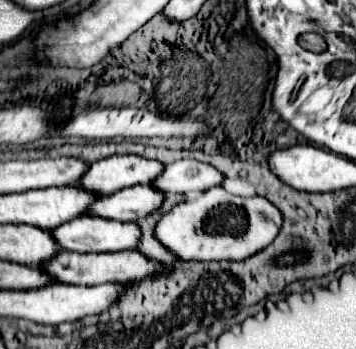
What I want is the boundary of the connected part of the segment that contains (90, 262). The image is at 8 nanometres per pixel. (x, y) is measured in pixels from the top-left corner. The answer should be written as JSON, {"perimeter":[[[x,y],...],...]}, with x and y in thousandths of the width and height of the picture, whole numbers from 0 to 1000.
{"perimeter":[[[163,719],[146,748],[124,748],[112,771],[157,811],[180,817],[281,817],[281,811],[348,811],[399,799],[416,782],[449,782],[461,765],[438,748],[410,742],[388,719],[331,719],[331,725],[208,725],[208,719]]]}

